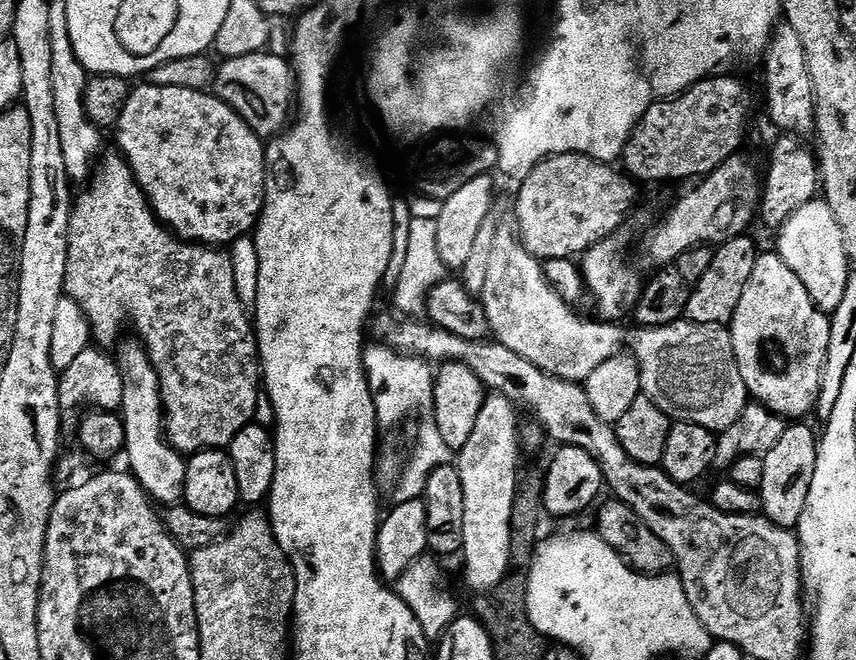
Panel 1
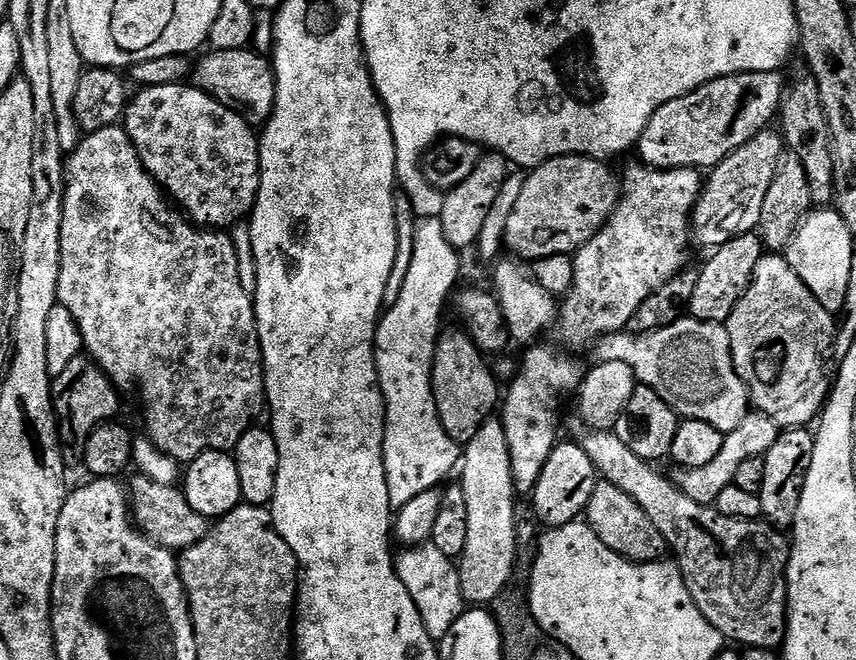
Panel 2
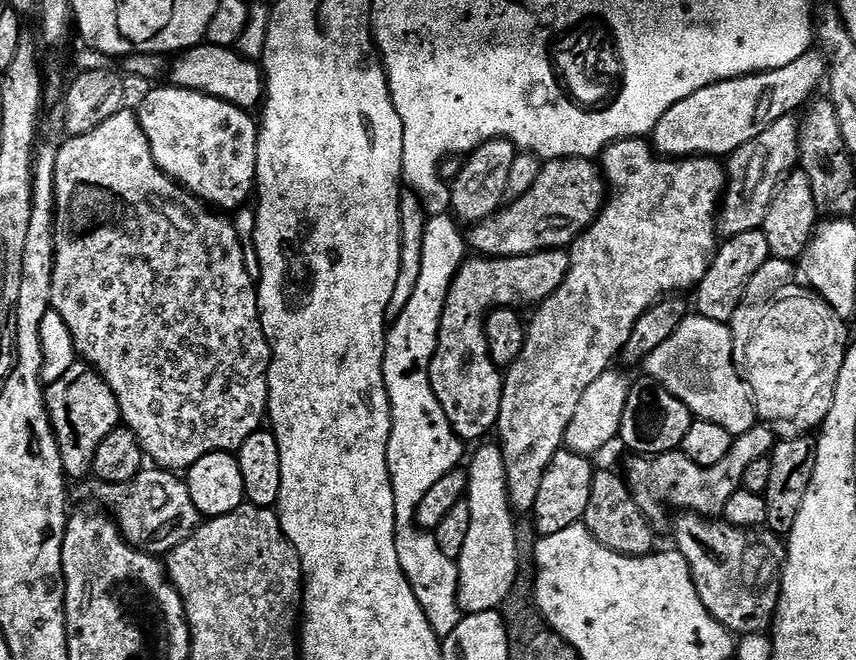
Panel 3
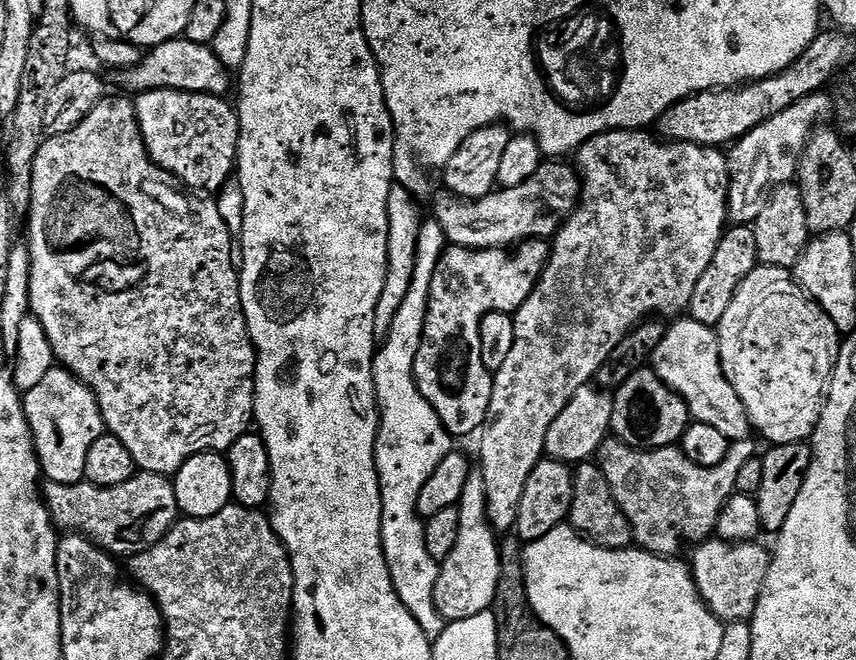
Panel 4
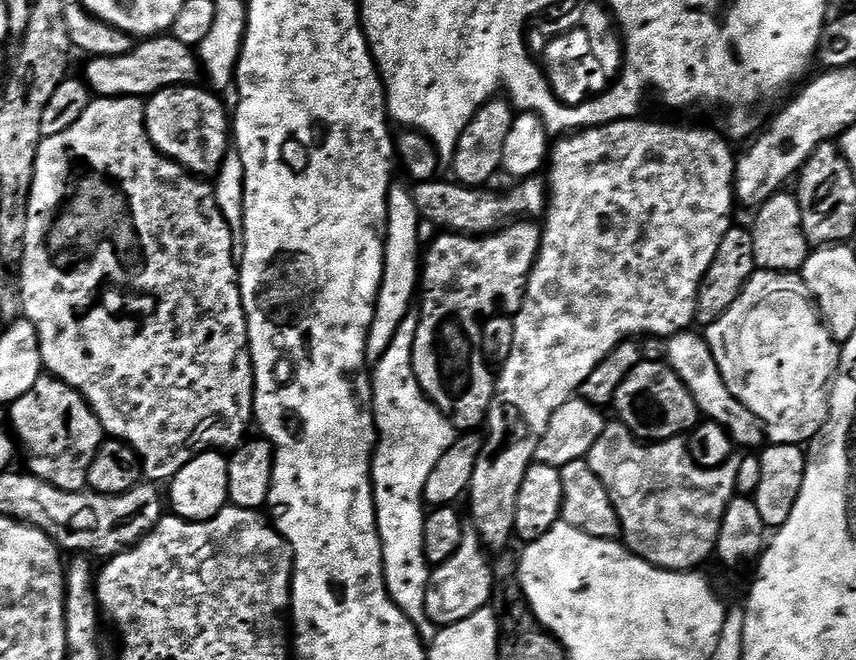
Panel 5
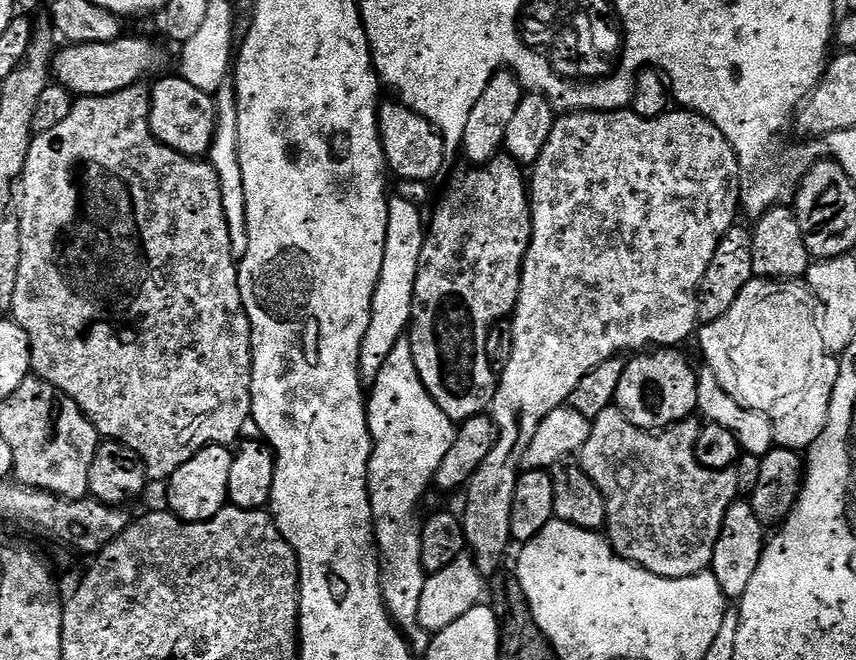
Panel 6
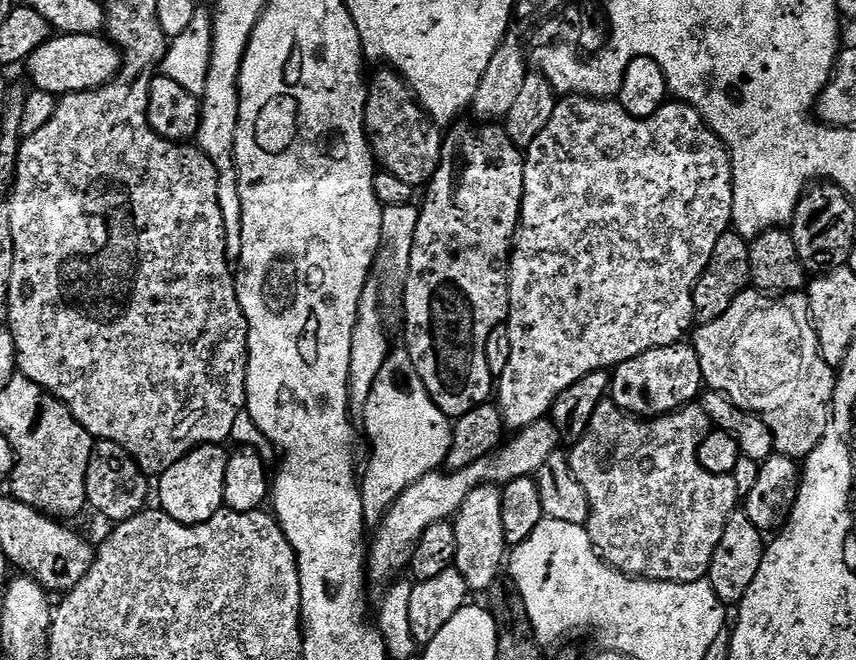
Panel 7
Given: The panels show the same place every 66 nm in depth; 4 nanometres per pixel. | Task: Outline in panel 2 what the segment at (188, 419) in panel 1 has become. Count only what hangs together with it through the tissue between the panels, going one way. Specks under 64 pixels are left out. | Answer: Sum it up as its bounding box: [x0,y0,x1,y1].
[56,126,265,462]

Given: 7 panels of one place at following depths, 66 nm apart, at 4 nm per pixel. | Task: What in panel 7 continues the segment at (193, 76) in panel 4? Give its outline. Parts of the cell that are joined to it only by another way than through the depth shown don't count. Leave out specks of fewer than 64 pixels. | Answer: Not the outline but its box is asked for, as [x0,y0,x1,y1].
[26,34,121,98]

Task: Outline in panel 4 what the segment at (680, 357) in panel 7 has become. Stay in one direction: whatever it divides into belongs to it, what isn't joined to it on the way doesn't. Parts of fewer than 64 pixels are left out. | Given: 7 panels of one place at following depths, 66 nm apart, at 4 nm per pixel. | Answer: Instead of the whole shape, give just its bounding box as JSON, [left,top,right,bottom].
[611,370,690,448]

